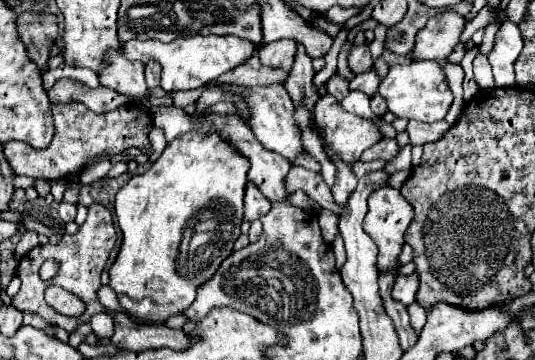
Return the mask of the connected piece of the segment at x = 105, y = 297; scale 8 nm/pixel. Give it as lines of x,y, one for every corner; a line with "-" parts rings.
102,285
102,287
98,289
98,299
100,299
100,303
106,307
106,311
124,311
124,309
118,305
116,293
114,293
110,287
106,287
106,285

